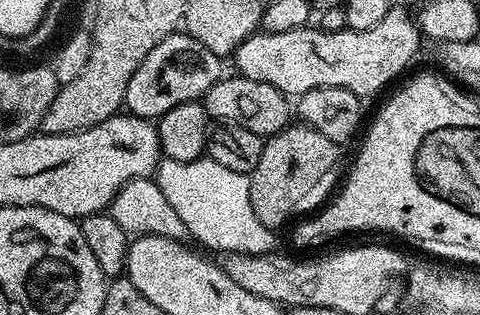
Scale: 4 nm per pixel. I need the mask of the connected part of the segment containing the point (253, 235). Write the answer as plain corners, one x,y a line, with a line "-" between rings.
202,155
187,163
162,160
155,170
155,180
167,203
175,207
175,215
183,219
186,234
194,237
198,246
218,249
221,255
274,252
274,230
256,218
246,174
231,171
231,167
223,167
223,163
215,163
208,155

